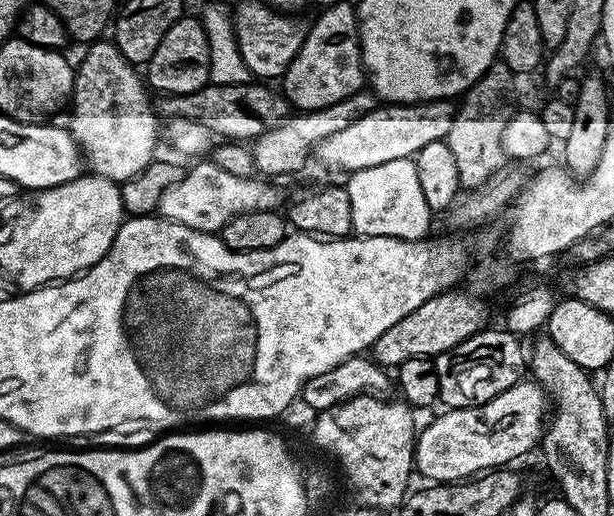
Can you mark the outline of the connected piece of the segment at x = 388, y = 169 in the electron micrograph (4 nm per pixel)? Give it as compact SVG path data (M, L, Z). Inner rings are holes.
M397 158L397 162L381 162L381 166L369 166L369 170L357 170L346 177L345 186L349 190L349 202L353 206L353 226L355 227L354 233L356 235L377 238L401 238L402 240L422 240L430 233L427 231L431 228L433 213L429 202L425 202L424 192L421 191L421 182L417 179L417 166L414 159Z

